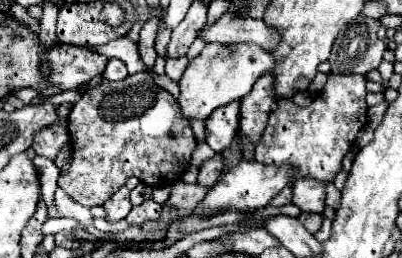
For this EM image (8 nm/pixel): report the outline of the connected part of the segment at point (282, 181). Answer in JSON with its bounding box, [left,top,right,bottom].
[194,161,290,215]

